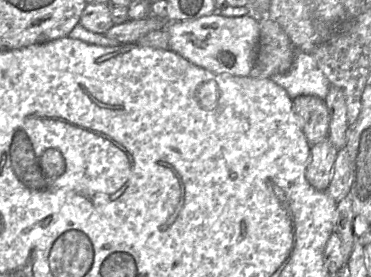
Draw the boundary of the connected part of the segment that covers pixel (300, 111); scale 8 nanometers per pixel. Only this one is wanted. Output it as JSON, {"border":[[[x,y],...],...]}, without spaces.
{"border":[[[302,95],[293,99],[292,104],[310,146],[327,139],[329,113],[324,100],[315,96]]]}

